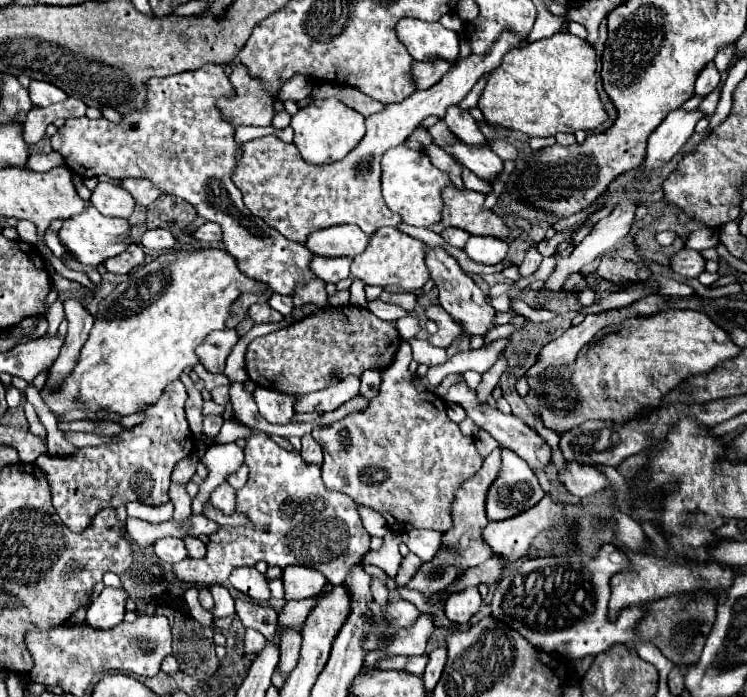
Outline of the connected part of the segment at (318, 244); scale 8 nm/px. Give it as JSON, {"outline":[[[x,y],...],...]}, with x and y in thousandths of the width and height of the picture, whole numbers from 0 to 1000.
{"outline":[[[448,323],[432,331],[419,331],[408,354],[430,369],[475,369],[489,360],[494,340],[475,323]]]}

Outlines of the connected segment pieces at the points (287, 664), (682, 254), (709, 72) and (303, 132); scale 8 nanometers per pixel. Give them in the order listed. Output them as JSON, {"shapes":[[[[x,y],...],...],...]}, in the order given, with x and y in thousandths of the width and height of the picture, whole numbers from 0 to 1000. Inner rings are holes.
{"shapes":[[[[379,902],[373,914],[376,914],[373,960],[387,968],[395,960],[395,954],[398,954],[398,943],[400,943],[400,931],[403,931],[403,905]]],[[[912,357],[904,363],[904,369],[896,374],[896,383],[914,395],[914,397],[936,397],[938,389],[944,389],[944,372],[930,357]]],[[[946,90],[933,110],[930,131],[933,131],[933,136],[949,136],[960,122],[963,122],[963,102],[960,102],[957,90]]],[[[430,142],[416,145],[411,154],[400,156],[390,171],[390,182],[395,188],[392,205],[398,208],[403,225],[419,237],[438,237],[456,231],[486,199],[489,168],[451,142]]]]}

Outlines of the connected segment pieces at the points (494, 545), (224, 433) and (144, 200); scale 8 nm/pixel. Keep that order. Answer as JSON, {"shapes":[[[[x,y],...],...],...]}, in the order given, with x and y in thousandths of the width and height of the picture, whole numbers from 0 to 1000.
{"shapes":[[[[730,710],[730,713],[716,725],[716,727],[711,727],[711,730],[700,733],[697,739],[689,739],[689,742],[676,745],[676,747],[655,750],[655,753],[647,759],[644,773],[647,773],[647,779],[649,779],[649,782],[655,782],[655,785],[657,785],[660,796],[673,799],[673,802],[676,802],[676,808],[681,811],[681,808],[687,808],[687,805],[692,805],[692,802],[697,802],[697,799],[703,799],[703,796],[705,796],[708,782],[714,779],[714,773],[716,773],[716,768],[719,768],[722,762],[727,762],[727,759],[738,759],[740,753],[751,750],[751,745],[754,745],[751,733],[754,733],[754,725],[740,722],[740,719],[735,716],[735,710]]],[[[313,603],[300,604],[299,611],[286,637],[300,637],[305,634],[316,634],[320,628],[331,630],[337,626],[337,618],[324,610],[317,608]]],[[[165,257],[162,265],[178,280],[186,294],[202,294],[213,280],[218,280],[218,274],[199,257]]]]}

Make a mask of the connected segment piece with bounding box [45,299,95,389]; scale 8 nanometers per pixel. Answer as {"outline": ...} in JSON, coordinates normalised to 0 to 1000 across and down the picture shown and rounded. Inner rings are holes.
{"outline":[[[106,429],[87,432],[87,458],[92,461],[87,495],[66,532],[66,544],[63,544],[60,558],[79,555],[79,549],[84,547],[84,538],[90,538],[90,532],[95,532],[95,527],[100,527],[100,515],[106,512],[106,504],[108,504],[111,492],[116,489],[119,475],[127,461],[124,452],[111,440],[111,435]]]}

